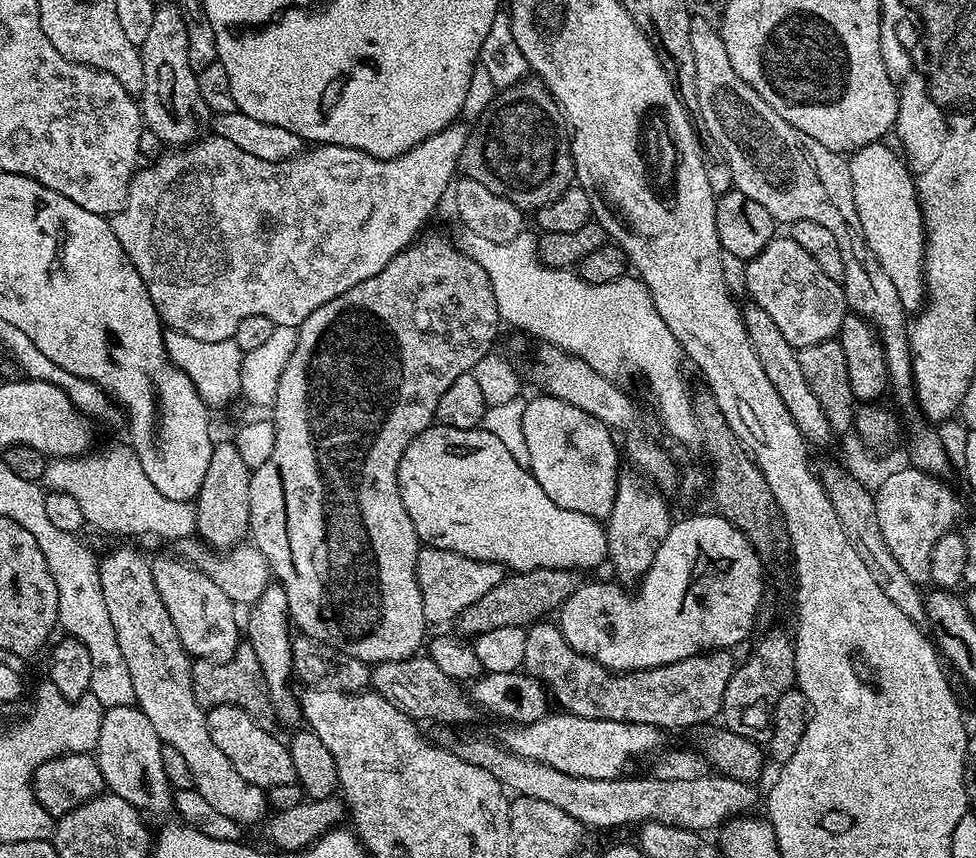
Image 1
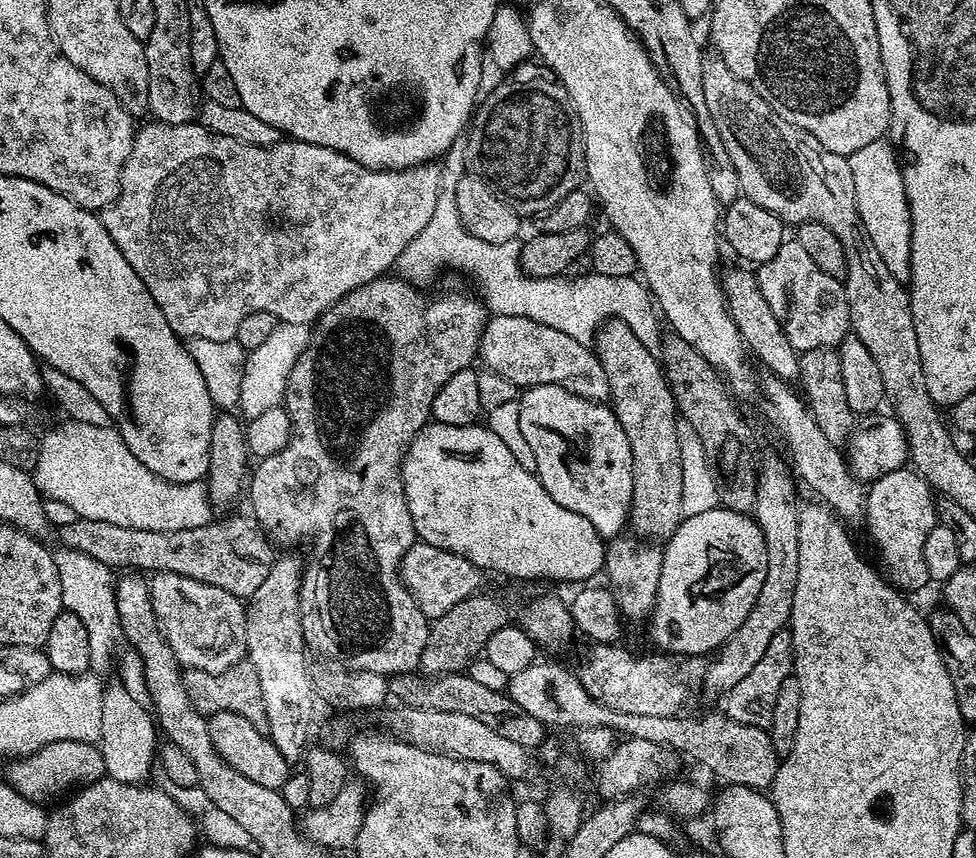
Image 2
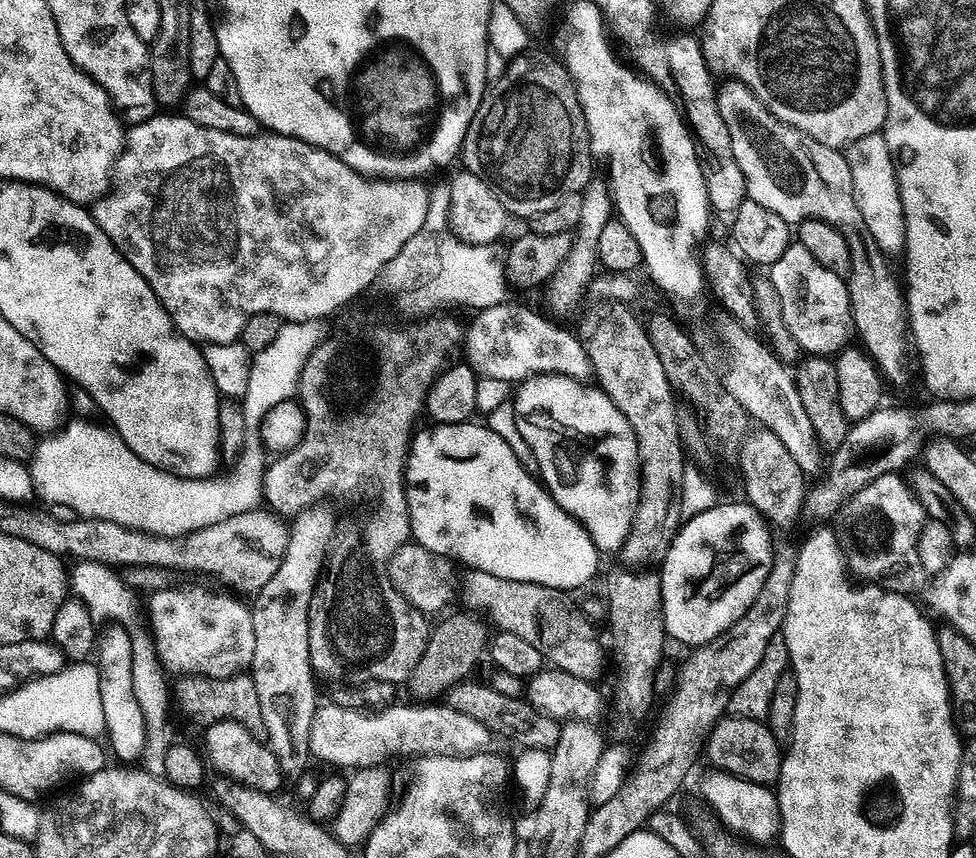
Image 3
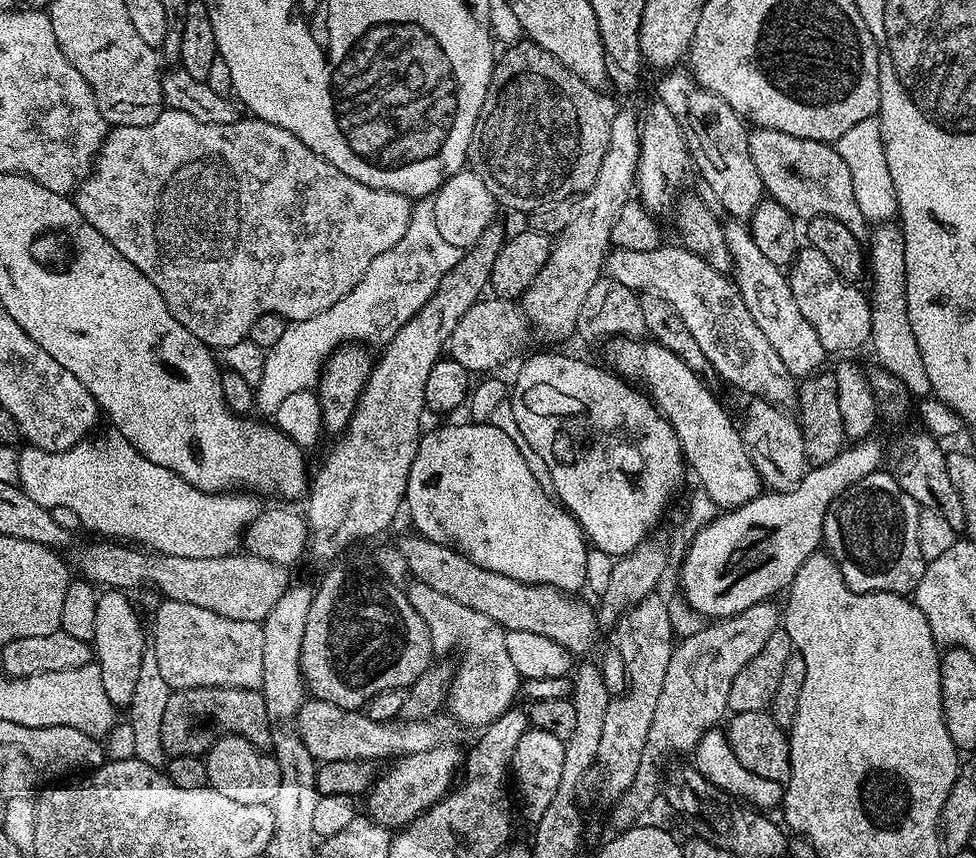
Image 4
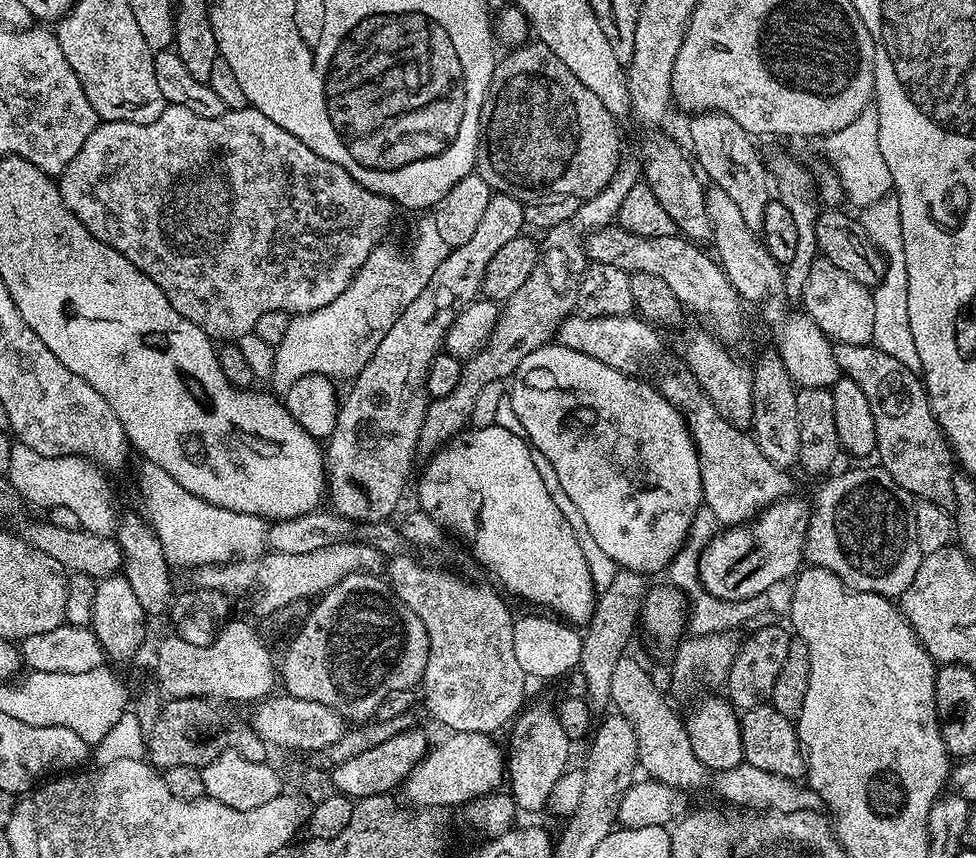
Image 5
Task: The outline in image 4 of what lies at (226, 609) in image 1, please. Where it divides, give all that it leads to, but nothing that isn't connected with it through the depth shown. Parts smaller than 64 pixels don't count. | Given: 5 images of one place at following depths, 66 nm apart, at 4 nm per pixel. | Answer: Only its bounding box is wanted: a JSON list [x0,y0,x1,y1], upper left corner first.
[150,599,262,690]

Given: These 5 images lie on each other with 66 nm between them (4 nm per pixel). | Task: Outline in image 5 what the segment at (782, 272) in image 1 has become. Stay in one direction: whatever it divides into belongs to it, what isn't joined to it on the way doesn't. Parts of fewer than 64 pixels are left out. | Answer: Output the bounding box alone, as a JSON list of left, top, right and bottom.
[803,258,874,344]

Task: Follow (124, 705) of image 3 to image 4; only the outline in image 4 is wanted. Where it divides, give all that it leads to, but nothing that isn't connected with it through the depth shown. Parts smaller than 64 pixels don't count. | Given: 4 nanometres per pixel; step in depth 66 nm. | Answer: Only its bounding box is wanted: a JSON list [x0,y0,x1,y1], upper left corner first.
[90,590,146,706]

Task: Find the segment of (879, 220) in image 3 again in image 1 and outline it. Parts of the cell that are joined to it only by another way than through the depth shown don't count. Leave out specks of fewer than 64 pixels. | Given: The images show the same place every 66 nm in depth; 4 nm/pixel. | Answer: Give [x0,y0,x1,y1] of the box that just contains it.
[847,142,926,314]

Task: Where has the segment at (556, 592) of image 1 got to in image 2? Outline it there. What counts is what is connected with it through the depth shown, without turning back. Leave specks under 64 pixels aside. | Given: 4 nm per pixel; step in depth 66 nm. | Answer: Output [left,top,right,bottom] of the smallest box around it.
[419,594,507,678]

